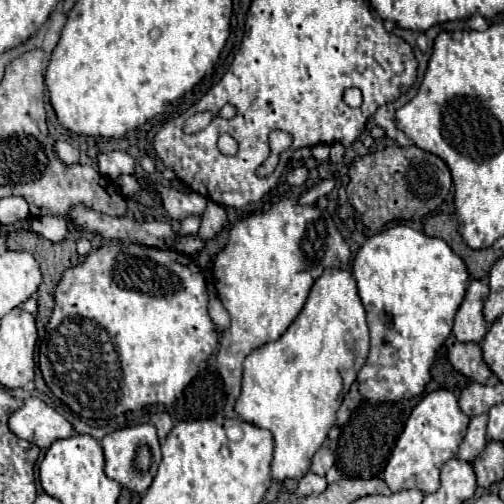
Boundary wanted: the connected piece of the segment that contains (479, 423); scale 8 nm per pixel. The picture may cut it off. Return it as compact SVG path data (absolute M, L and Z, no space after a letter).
M473 416L469 422L469 430L463 438L463 442L459 444L459 458L463 462L473 462L483 448L487 446L487 416Z

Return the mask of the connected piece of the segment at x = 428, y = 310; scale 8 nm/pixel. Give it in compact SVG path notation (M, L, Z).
M405 224L391 226L385 232L371 236L353 258L351 270L359 288L359 298L367 312L367 324L371 332L369 358L357 376L359 392L369 402L411 400L419 396L425 390L425 384L431 380L429 368L437 350L451 334L455 312L463 302L469 284L469 272L463 260L447 246L445 240L431 238Z

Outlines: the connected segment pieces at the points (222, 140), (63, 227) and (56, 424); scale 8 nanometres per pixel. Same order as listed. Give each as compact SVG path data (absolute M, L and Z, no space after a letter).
M228 134L219 137L217 146L221 153L228 156L235 155L238 150L237 142Z
M43 216L43 218L35 218L29 226L29 230L45 236L51 242L61 242L65 238L65 232L69 230L67 226L67 218L59 218L59 216Z
M27 398L23 402L9 418L9 430L19 438L35 442L39 448L49 448L55 440L73 434L73 426L39 398Z

